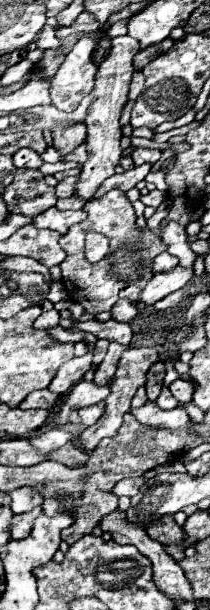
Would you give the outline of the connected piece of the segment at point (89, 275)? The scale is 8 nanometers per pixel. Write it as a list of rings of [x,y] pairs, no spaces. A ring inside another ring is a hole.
[[[110,190],[100,198],[92,198],[82,206],[82,210],[88,214],[86,220],[72,226],[60,238],[60,246],[66,252],[60,268],[68,298],[72,302],[78,302],[86,314],[106,312],[122,298],[128,298],[130,304],[134,304],[136,308],[144,308],[144,304],[140,302],[140,292],[154,275],[154,258],[166,250],[166,244],[158,238],[158,234],[136,226],[134,208],[122,190]],[[88,232],[100,232],[110,238],[110,252],[96,264],[90,264],[84,258],[84,236]]]

